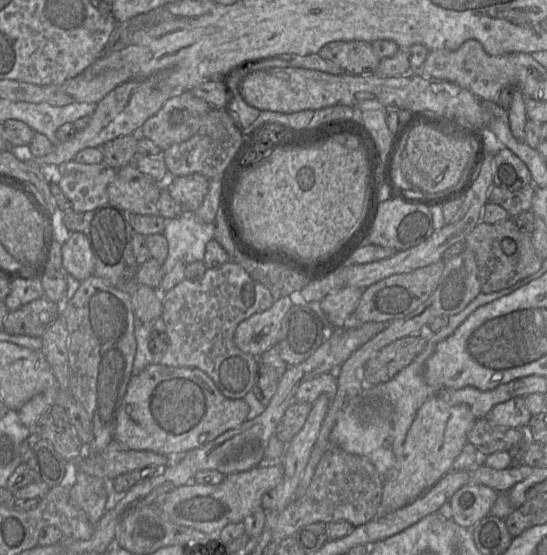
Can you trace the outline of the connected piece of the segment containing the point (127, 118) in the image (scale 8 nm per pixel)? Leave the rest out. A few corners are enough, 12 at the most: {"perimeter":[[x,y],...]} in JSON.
{"perimeter":[[162,73],[129,79],[96,104],[84,129],[30,159],[71,161],[138,133],[170,97]]}

